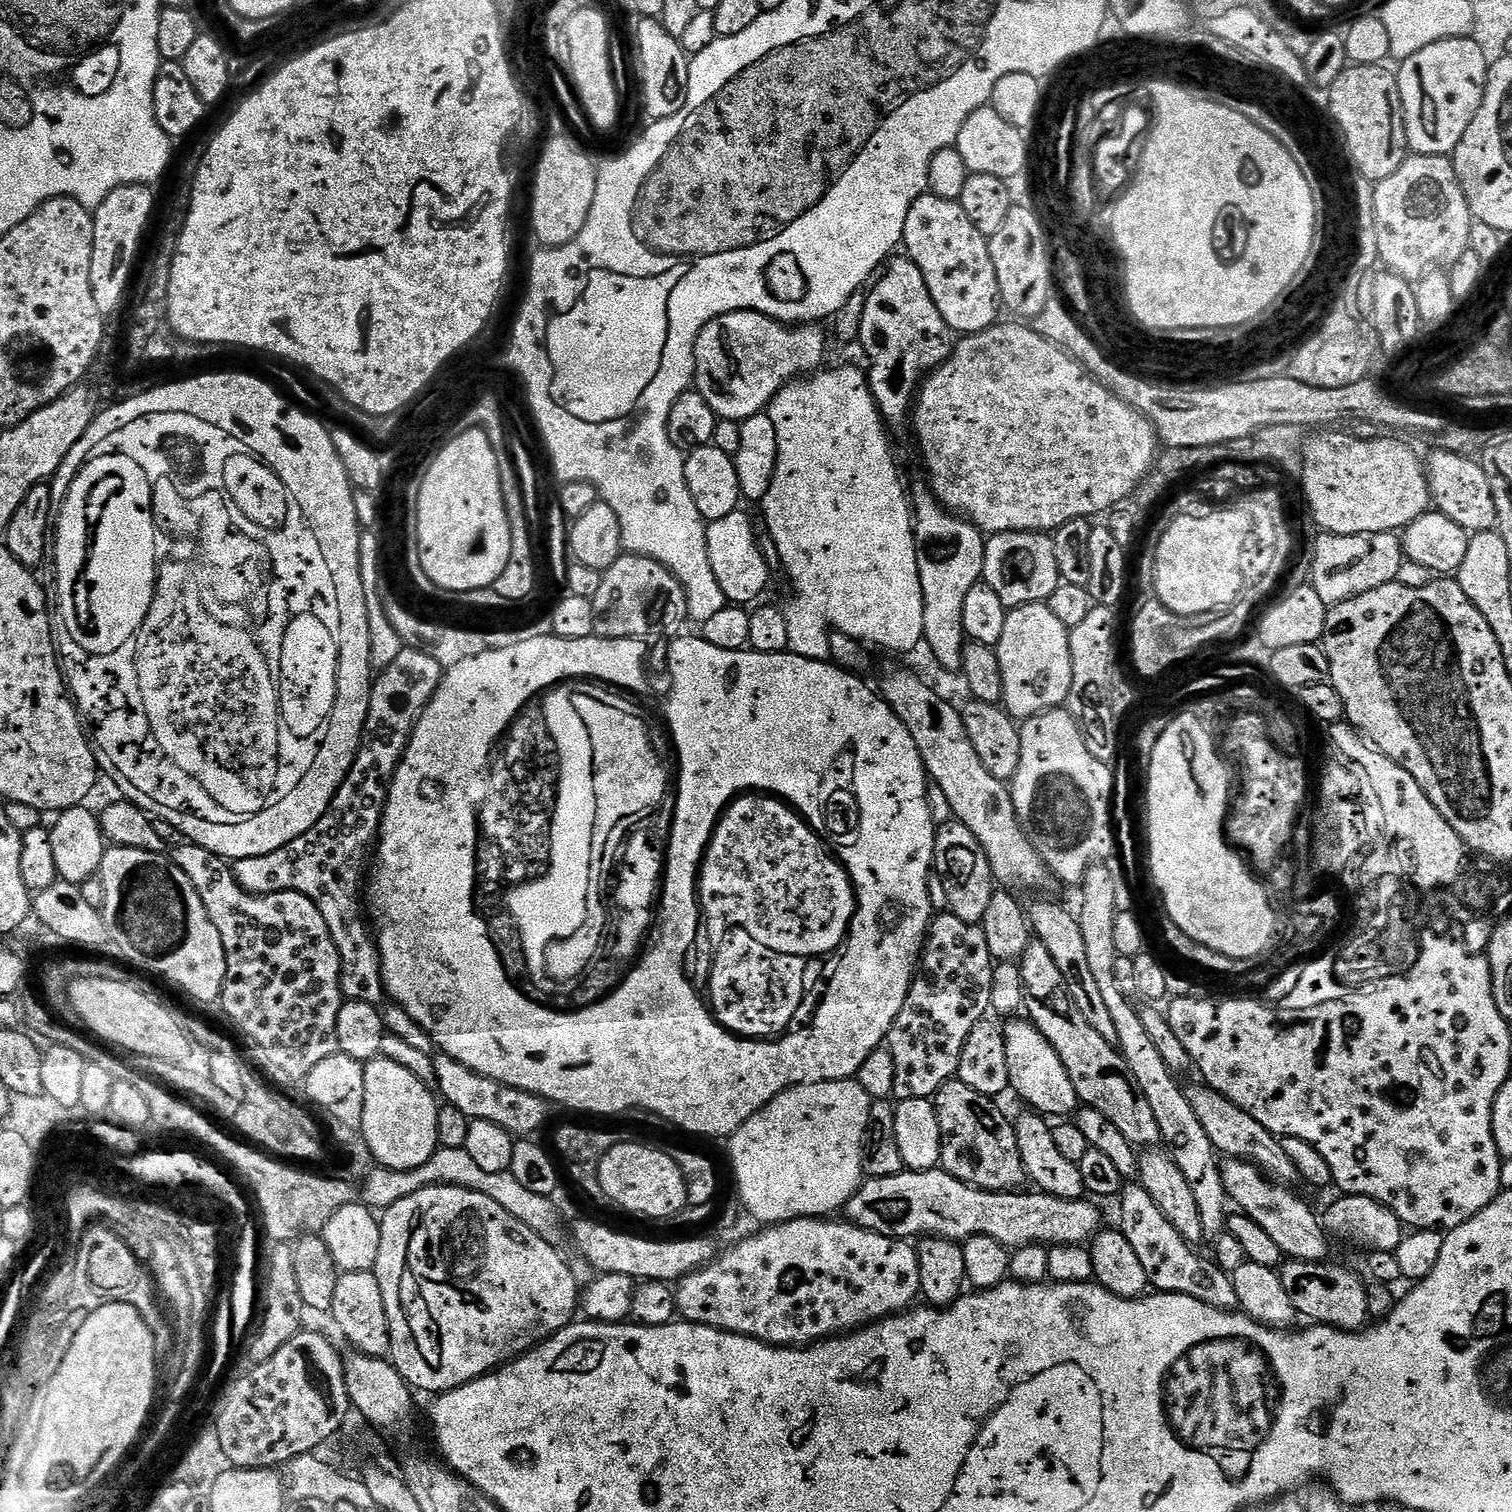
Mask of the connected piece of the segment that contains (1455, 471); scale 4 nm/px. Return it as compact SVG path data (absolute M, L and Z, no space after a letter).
M1433 451L1432 457L1427 457L1426 471L1428 474L1428 489L1432 495L1435 511L1441 512L1450 522L1458 522L1469 534L1490 532L1498 524L1498 506L1494 506L1494 490L1490 490L1490 478L1486 478L1486 470L1479 459L1464 456L1462 453Z

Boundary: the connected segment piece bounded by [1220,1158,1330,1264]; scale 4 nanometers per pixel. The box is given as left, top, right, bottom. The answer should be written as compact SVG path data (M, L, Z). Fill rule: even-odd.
M1225 1159L1221 1167L1221 1178L1225 1184L1227 1199L1237 1204L1243 1215L1254 1218L1274 1243L1284 1252L1288 1260L1306 1260L1315 1264L1327 1261L1328 1241L1330 1236L1325 1231L1321 1217L1312 1213L1312 1208L1300 1196L1292 1193L1291 1187L1285 1186L1267 1176L1256 1167L1242 1160Z

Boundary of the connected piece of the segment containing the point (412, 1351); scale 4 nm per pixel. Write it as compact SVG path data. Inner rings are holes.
M436 1184L433 1188L423 1188L418 1190L418 1194L410 1194L410 1198L402 1198L402 1202L394 1202L394 1206L383 1209L380 1233L382 1246L378 1246L378 1262L374 1271L378 1286L382 1286L382 1302L386 1302L386 1318L390 1322L390 1363L400 1371L400 1377L413 1389L421 1388L424 1392L432 1392L431 1394L455 1392L458 1386L466 1386L487 1376L508 1361L523 1356L531 1348L548 1340L555 1332L561 1332L573 1323L575 1316L572 1315L578 1312L578 1285L571 1263L560 1257L561 1249L542 1242L542 1238L538 1238L538 1234L534 1234L530 1226L514 1218L514 1214L506 1214L506 1210L502 1210L502 1206L494 1202L494 1198L486 1198L486 1194L456 1188L453 1184Z

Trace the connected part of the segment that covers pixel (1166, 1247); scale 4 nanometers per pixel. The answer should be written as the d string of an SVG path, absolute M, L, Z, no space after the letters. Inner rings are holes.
M1132 1182L1123 1189L1119 1197L1120 1224L1119 1231L1124 1233L1126 1242L1138 1254L1138 1259L1146 1270L1149 1285L1156 1292L1169 1292L1182 1294L1190 1298L1198 1298L1198 1302L1206 1302L1206 1306L1223 1308L1225 1310L1239 1309L1238 1294L1234 1294L1234 1282L1229 1273L1223 1272L1216 1265L1215 1259L1203 1260L1196 1253L1197 1249L1189 1244L1170 1221L1162 1210L1158 1210L1154 1198L1146 1194L1146 1190L1138 1182Z

